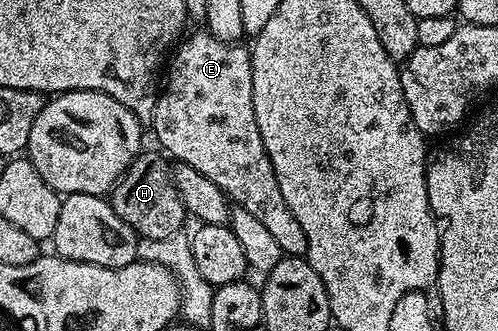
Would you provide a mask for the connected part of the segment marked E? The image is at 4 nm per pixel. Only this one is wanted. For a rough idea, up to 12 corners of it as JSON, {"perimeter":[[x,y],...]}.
{"perimeter":[[188,34],[158,146],[306,256],[253,113],[250,50]]}

